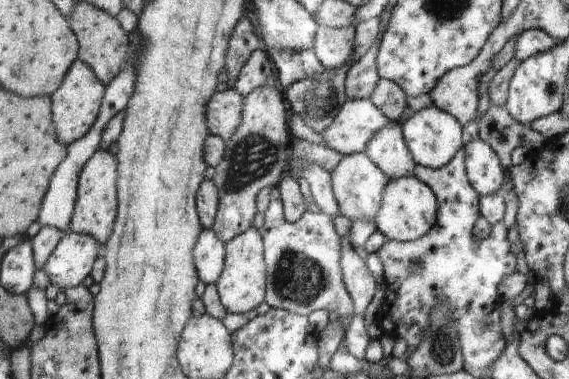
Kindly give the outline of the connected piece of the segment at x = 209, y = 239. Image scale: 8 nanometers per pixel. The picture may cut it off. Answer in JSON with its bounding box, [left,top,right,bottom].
[195,229,226,285]

